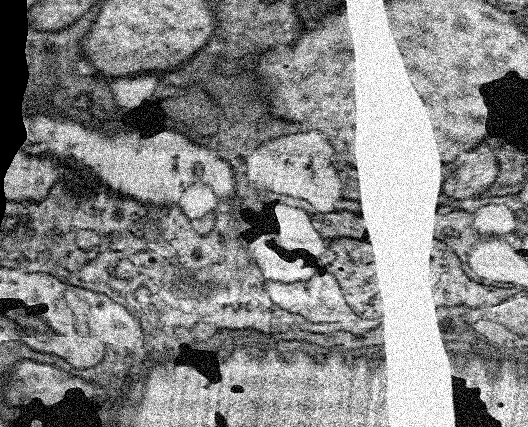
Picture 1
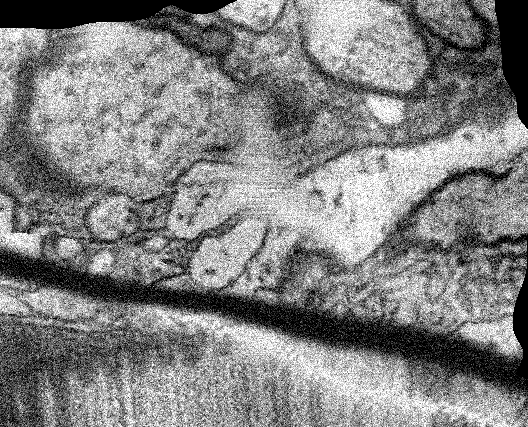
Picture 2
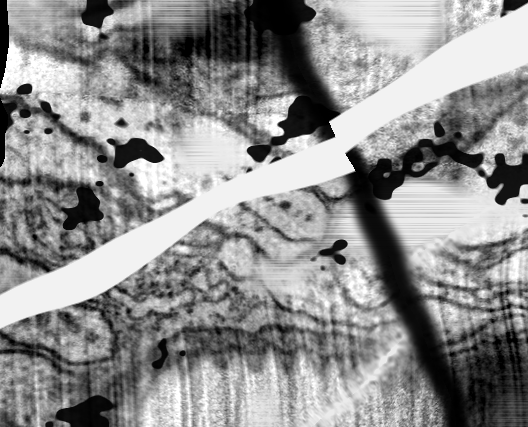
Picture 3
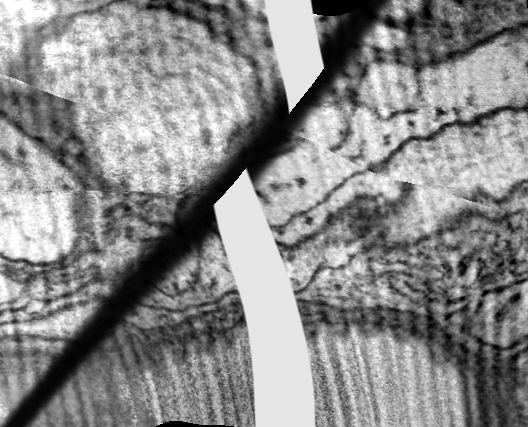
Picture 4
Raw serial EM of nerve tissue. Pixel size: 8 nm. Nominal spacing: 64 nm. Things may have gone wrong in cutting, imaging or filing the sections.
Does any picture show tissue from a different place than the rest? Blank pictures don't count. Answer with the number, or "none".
none

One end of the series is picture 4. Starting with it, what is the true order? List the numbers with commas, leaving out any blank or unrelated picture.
4, 3, 2, 1

